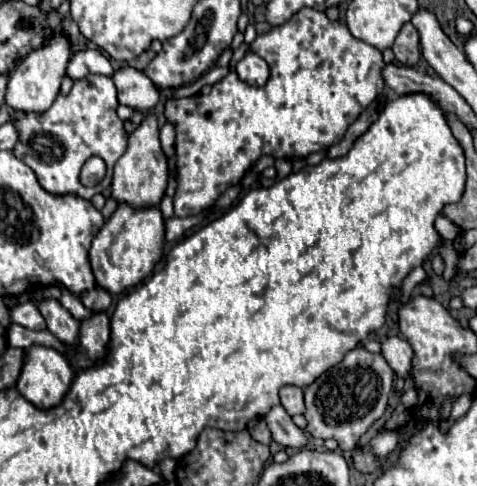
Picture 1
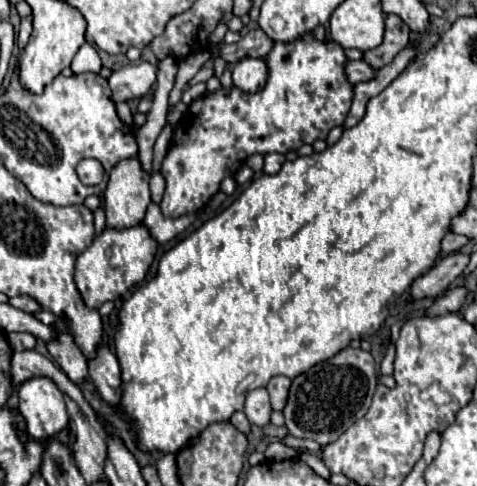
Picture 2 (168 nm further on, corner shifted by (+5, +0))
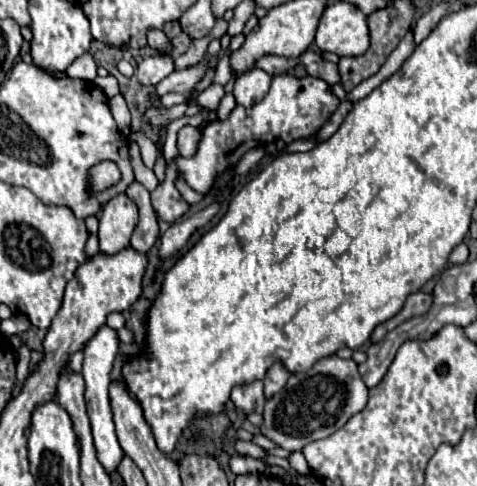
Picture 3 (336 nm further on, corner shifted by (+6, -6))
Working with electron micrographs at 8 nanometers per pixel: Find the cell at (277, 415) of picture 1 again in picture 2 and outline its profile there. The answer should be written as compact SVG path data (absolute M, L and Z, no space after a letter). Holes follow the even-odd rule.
M264 388L252 390L246 396L246 406L244 406L244 414L248 416L250 424L254 426L268 426L270 424L270 414L272 414L272 406L270 406L270 396Z

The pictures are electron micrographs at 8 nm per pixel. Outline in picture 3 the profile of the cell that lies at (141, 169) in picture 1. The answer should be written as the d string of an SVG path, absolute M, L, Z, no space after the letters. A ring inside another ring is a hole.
M125 194L109 200L99 216L99 250L103 254L117 254L127 248L135 224L137 206Z

